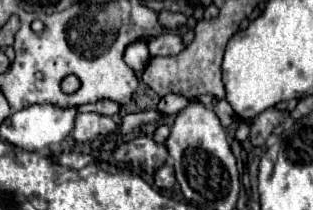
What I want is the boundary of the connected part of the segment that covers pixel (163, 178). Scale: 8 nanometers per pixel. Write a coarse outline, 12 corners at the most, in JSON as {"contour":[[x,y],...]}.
{"contour":[[165,163],[155,173],[159,189],[171,189],[175,185],[173,165]]}

